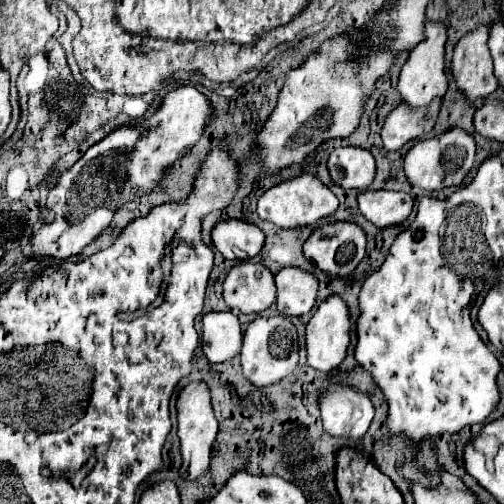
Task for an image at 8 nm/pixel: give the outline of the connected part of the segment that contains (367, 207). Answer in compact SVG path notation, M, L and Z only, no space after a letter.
M360 192L358 194L360 214L370 220L376 228L388 228L402 224L412 212L412 198L404 192Z

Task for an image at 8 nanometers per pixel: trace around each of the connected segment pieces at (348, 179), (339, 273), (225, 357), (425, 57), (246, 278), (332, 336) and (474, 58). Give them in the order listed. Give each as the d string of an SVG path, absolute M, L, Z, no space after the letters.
M336 148L326 166L334 184L344 190L366 190L374 180L374 156L364 148Z
M332 222L316 228L304 244L304 258L310 260L318 270L330 278L346 278L362 262L366 250L366 234L360 226L352 222Z
M210 312L202 318L202 350L210 364L222 364L240 354L240 322L232 312Z
M426 24L424 30L424 40L420 40L414 50L410 52L406 64L402 66L400 78L398 78L398 94L402 104L412 106L412 108L422 108L428 106L434 98L440 98L446 94L446 84L448 84L448 76L446 76L446 68L444 68L444 44L446 44L446 26L440 24Z
M240 262L224 278L224 302L236 314L260 314L276 300L272 272L260 262Z
M330 296L318 306L318 310L314 312L314 316L310 318L310 322L306 326L306 360L308 360L308 366L314 368L316 372L322 372L322 374L332 372L344 360L348 342L350 342L348 308L338 296Z
M480 26L466 34L454 48L450 74L456 82L456 88L470 104L484 102L484 98L498 88L486 40L488 26Z

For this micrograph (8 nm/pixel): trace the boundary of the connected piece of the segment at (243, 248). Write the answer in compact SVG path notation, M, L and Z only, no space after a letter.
M222 220L212 230L216 250L228 260L252 260L264 244L264 234L258 226L242 220Z

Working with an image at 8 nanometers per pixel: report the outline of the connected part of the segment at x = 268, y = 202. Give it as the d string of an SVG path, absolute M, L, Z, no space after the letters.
M302 174L298 178L282 182L274 188L266 190L262 194L262 198L258 200L258 216L284 230L318 226L318 222L332 216L336 212L336 208L338 208L338 198L330 192L330 188L326 188L318 178L314 178L310 174Z

